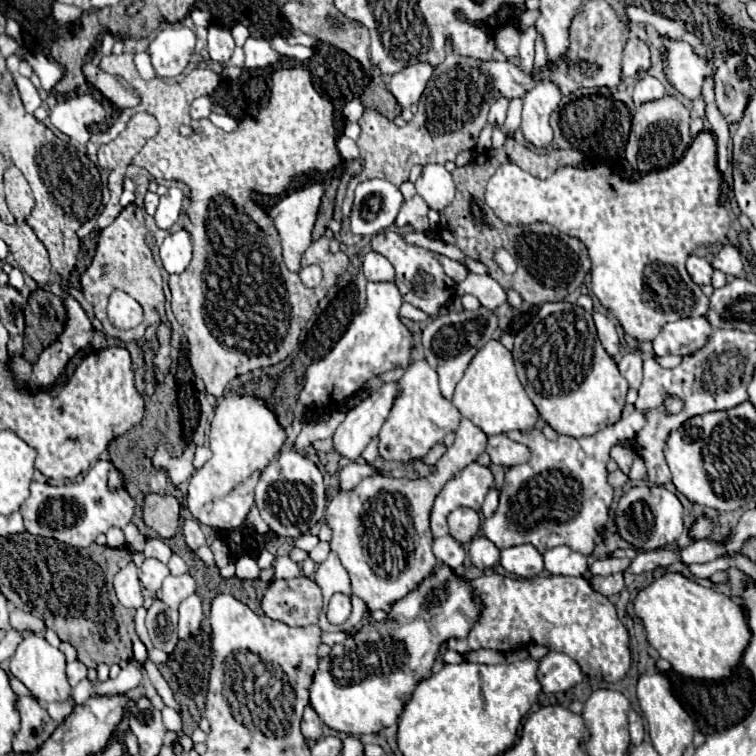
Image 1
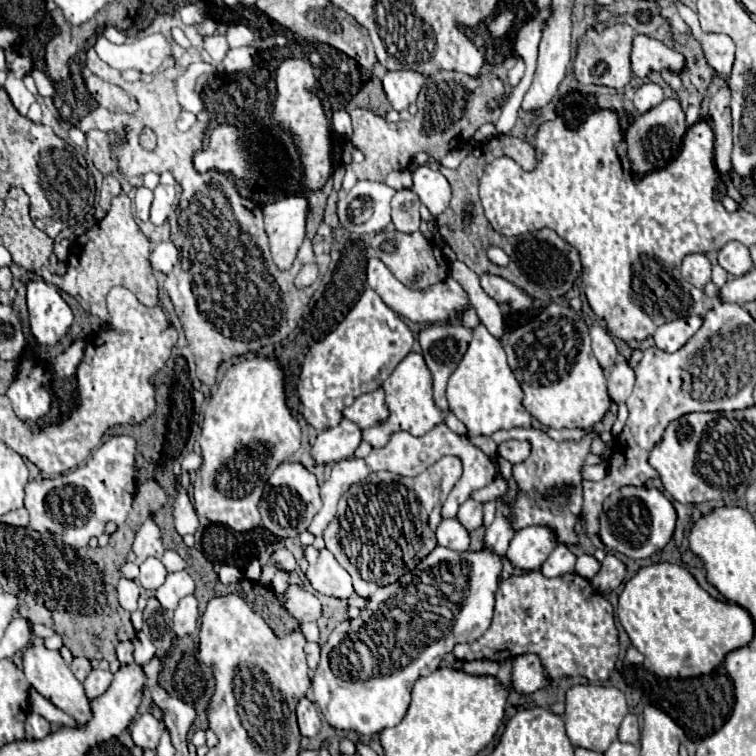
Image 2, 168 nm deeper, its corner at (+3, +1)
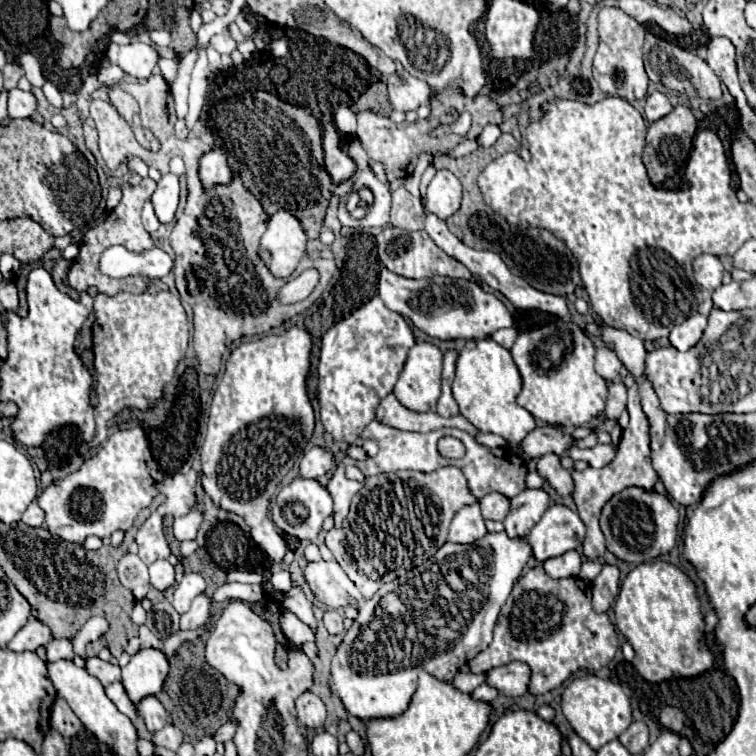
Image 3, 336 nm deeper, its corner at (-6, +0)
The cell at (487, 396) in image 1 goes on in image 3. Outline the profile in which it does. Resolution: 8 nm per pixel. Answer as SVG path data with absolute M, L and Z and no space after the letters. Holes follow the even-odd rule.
M477 338L465 342L457 360L453 398L457 400L461 414L479 432L499 434L517 446L525 438L525 434L535 428L535 418L517 404L519 392L521 392L521 376L507 348L503 348L491 338Z

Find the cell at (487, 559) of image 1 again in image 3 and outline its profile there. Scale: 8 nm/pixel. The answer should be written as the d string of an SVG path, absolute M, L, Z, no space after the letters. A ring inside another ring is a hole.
M523 490L515 498L511 498L511 510L503 520L507 536L527 536L527 532L539 522L547 508L549 496L545 494L545 490Z

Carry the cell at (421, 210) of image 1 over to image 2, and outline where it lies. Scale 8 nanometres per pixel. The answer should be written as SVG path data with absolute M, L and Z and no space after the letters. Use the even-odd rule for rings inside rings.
M402 189L392 197L392 225L396 231L414 233L420 227L420 199L416 193Z

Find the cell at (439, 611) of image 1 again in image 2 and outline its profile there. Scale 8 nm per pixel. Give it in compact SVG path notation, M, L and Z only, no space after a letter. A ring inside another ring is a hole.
M436 545L436 549L416 565L414 575L404 575L392 585L378 587L376 595L372 595L360 611L360 617L340 623L322 647L322 659L312 679L312 695L326 721L334 729L348 729L362 735L380 733L386 727L398 725L408 711L414 681L436 671L456 643L476 641L490 627L498 577L504 567L502 561L504 557L488 547L478 551L452 551Z

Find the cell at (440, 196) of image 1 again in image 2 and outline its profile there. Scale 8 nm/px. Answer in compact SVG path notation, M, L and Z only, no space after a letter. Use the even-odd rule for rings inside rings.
M422 165L414 171L414 193L428 207L432 217L438 217L450 205L450 185L436 167Z

